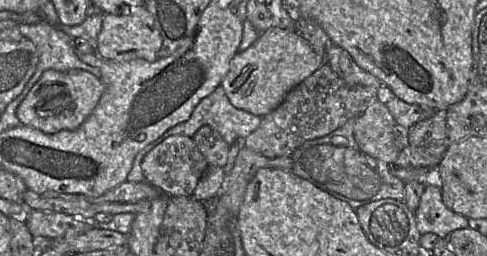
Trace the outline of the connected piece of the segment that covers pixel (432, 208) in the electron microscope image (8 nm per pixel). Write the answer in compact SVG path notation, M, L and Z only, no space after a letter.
M437 178L425 187L414 215L421 234L430 232L439 238L448 239L451 232L469 227L468 218L450 210L443 203Z

